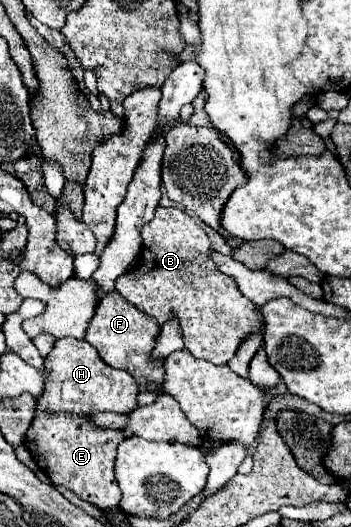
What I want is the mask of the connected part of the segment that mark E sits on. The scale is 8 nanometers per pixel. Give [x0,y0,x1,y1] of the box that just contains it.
[26,411,126,509]

